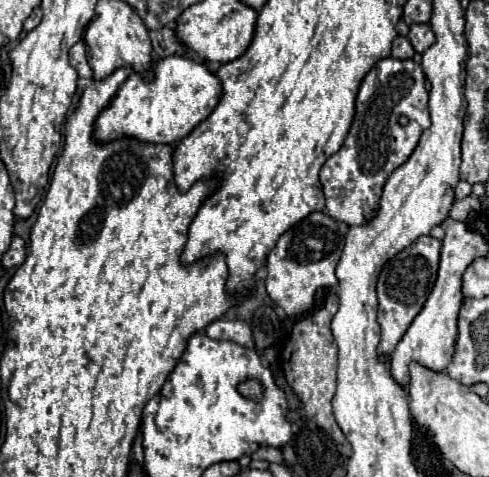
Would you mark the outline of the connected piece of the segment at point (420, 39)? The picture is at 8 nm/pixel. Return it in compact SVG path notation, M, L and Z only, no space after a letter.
M413 24L407 38L413 44L415 52L419 52L419 54L423 54L435 42L435 36L433 36L429 24Z

